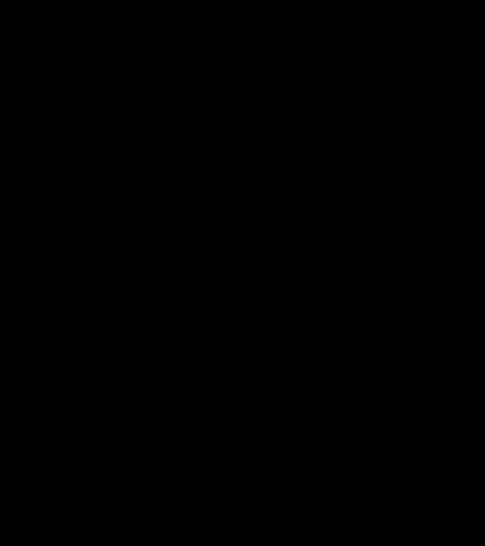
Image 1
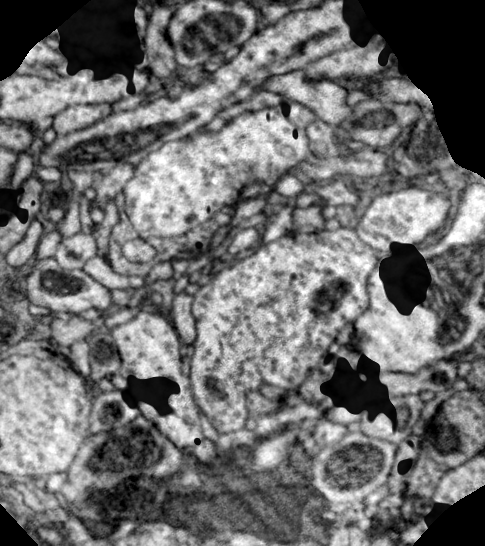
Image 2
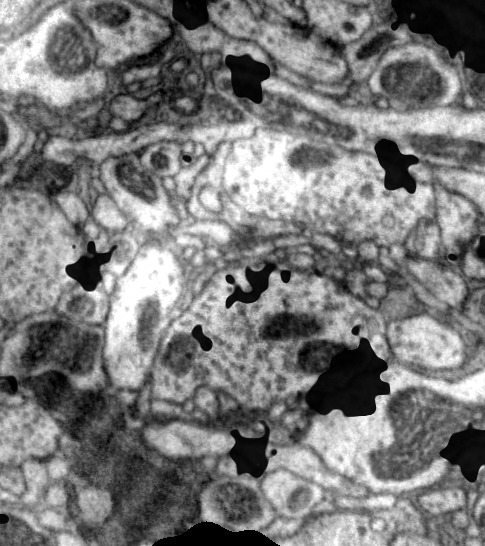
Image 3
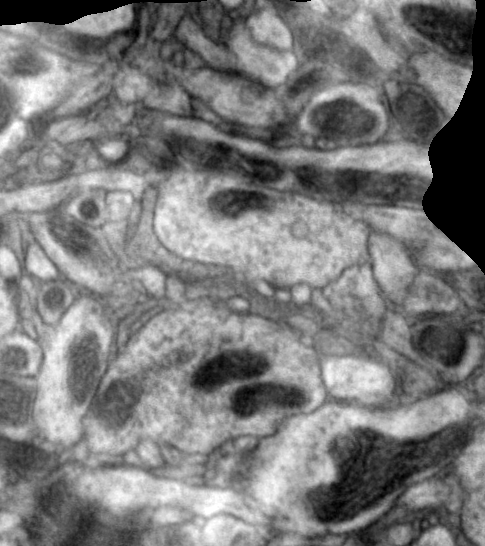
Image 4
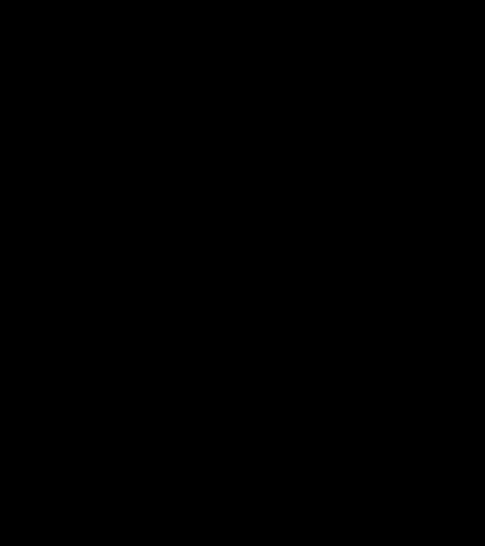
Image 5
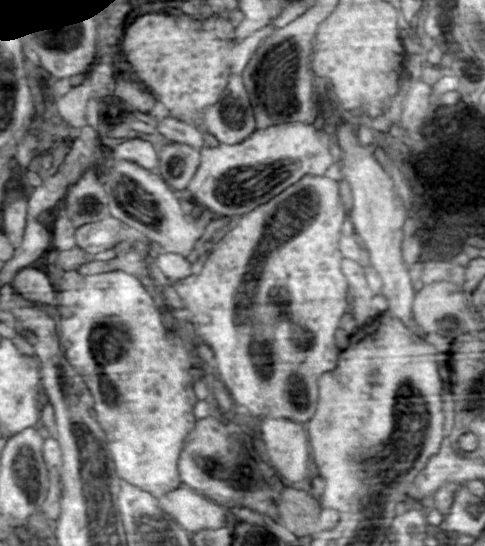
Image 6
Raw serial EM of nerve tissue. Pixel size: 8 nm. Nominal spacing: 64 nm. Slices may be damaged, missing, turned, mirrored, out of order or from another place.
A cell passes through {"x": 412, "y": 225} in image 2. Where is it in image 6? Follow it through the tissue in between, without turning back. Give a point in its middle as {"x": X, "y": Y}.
{"x": 286, "y": 440}

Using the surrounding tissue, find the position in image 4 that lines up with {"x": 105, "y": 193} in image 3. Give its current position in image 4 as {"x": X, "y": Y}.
{"x": 36, "y": 244}

